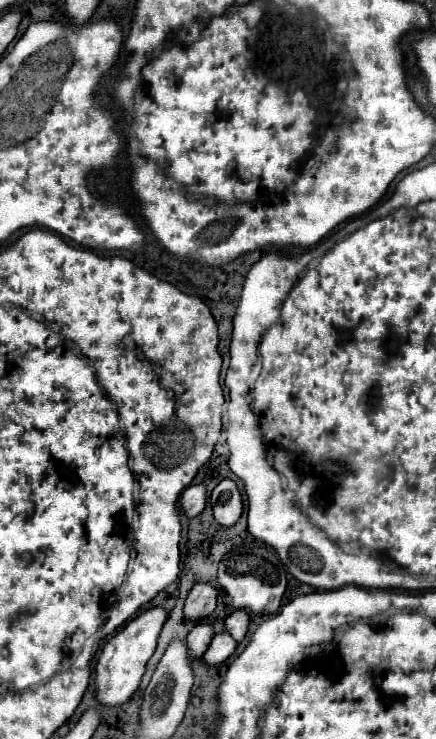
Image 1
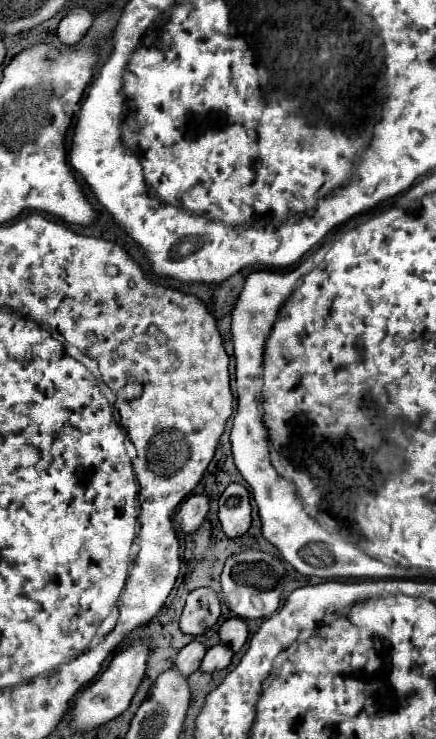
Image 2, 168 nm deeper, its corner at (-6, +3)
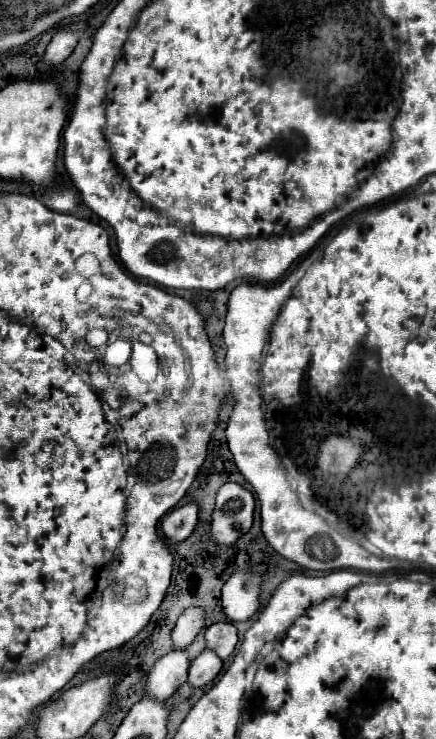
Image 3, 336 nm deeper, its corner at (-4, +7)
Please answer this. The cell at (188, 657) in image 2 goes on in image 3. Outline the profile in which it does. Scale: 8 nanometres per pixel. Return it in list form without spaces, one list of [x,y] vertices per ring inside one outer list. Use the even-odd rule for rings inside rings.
[[[170,651],[162,659],[158,659],[154,669],[148,673],[144,693],[150,693],[156,699],[166,701],[186,681],[188,667],[190,667],[190,659],[186,651]]]

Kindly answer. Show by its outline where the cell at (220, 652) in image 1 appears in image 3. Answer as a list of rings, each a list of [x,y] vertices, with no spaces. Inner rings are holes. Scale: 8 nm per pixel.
[[[210,649],[202,651],[190,665],[188,671],[188,683],[192,687],[202,687],[210,683],[222,669],[222,659],[216,653],[210,653]]]

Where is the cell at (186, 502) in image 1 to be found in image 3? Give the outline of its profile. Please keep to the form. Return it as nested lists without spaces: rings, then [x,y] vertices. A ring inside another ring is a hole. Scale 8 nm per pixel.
[[[186,503],[174,511],[170,511],[164,519],[162,519],[162,531],[168,539],[180,543],[184,539],[190,537],[190,533],[194,531],[194,527],[198,525],[198,503]]]

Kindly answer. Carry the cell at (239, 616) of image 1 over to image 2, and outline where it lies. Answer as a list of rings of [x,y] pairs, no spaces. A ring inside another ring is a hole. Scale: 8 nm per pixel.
[[[228,619],[220,625],[218,629],[220,635],[220,643],[230,647],[234,653],[238,653],[242,649],[242,645],[248,639],[248,627],[242,619]]]

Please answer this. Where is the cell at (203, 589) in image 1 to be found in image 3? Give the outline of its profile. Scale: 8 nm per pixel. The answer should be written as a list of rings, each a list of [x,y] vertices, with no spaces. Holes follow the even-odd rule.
[[[188,607],[176,621],[172,631],[174,649],[186,649],[194,637],[204,629],[204,609],[202,607]]]

